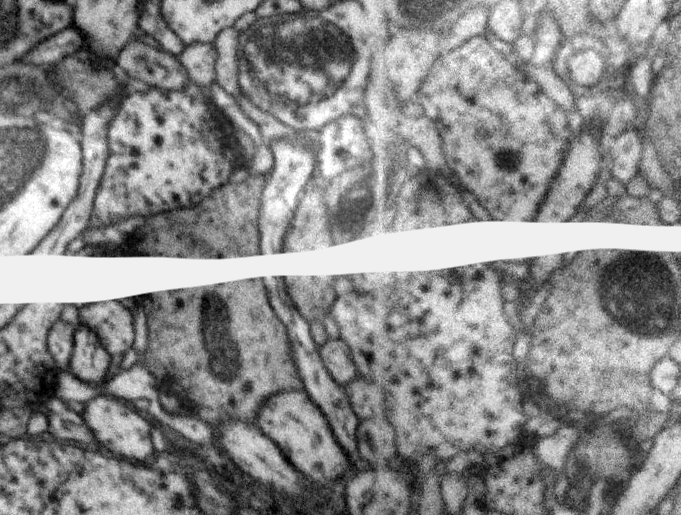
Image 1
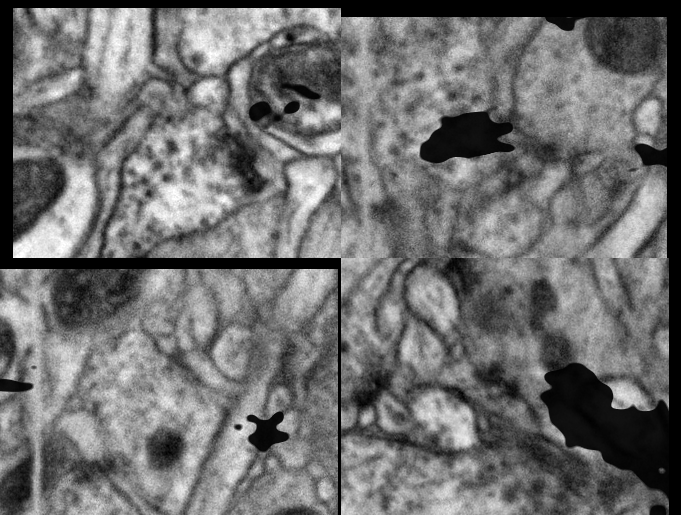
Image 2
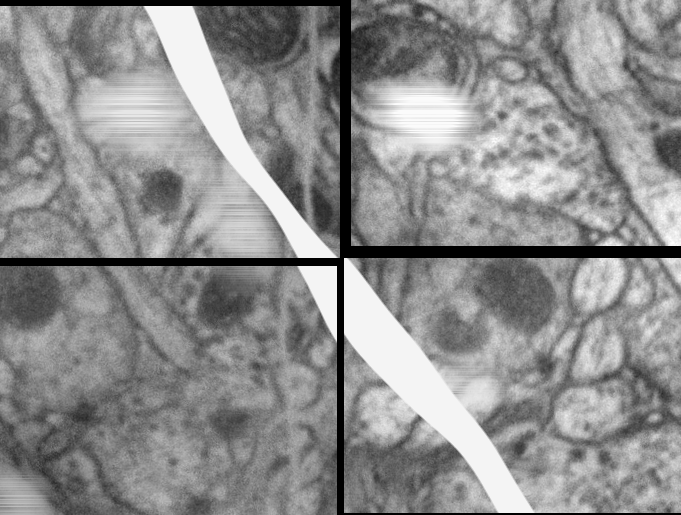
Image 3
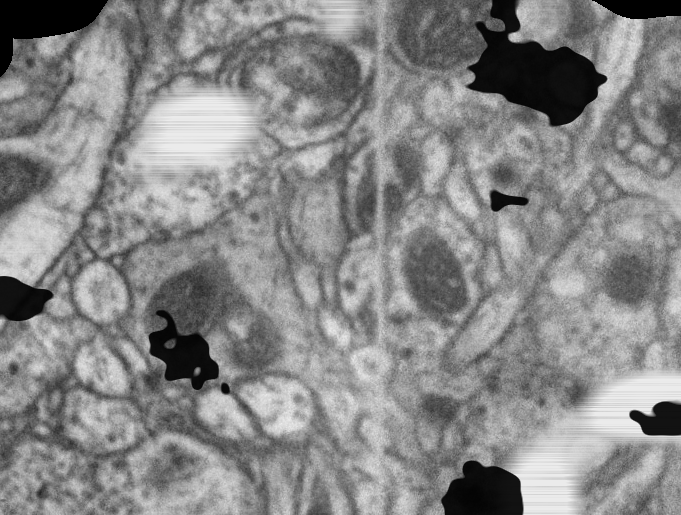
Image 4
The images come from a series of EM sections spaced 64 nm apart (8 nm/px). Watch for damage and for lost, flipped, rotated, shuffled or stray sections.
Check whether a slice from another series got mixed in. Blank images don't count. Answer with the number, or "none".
none

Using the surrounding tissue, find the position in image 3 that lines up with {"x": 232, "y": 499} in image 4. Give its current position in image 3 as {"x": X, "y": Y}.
{"x": 441, "y": 503}

